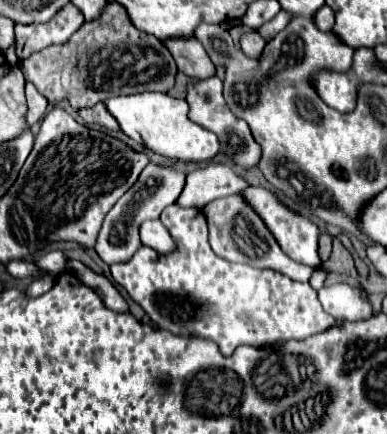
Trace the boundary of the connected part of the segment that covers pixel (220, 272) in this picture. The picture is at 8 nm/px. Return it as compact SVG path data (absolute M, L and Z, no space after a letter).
M171 204L163 210L161 222L175 240L173 252L159 254L149 246L141 246L129 262L111 266L115 282L129 292L129 296L145 310L151 322L155 322L161 330L169 330L175 336L201 336L213 340L219 346L219 350L225 356L229 356L241 344L267 348L287 340L305 340L313 334L325 332L335 326L335 318L321 308L317 290L313 290L309 282L297 282L275 270L259 270L219 258L209 246L207 222L201 210Z

